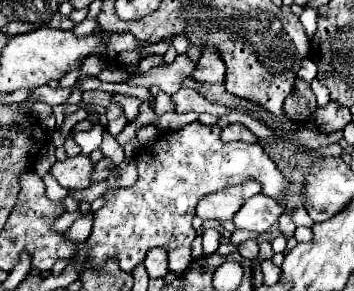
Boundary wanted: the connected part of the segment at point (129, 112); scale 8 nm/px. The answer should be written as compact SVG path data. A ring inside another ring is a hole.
M112 94L112 102L114 104L120 104L126 118L132 122L136 116L138 116L138 106L140 106L140 100L134 98L134 96L122 96L122 94Z

